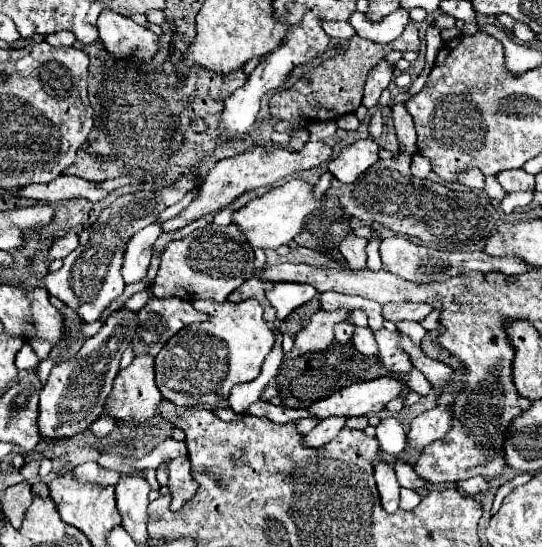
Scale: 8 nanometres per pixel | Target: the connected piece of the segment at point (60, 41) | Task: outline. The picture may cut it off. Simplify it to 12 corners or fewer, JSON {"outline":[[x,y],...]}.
{"outline":[[46,35],[44,41],[56,47],[74,45],[76,37],[68,35]]}

